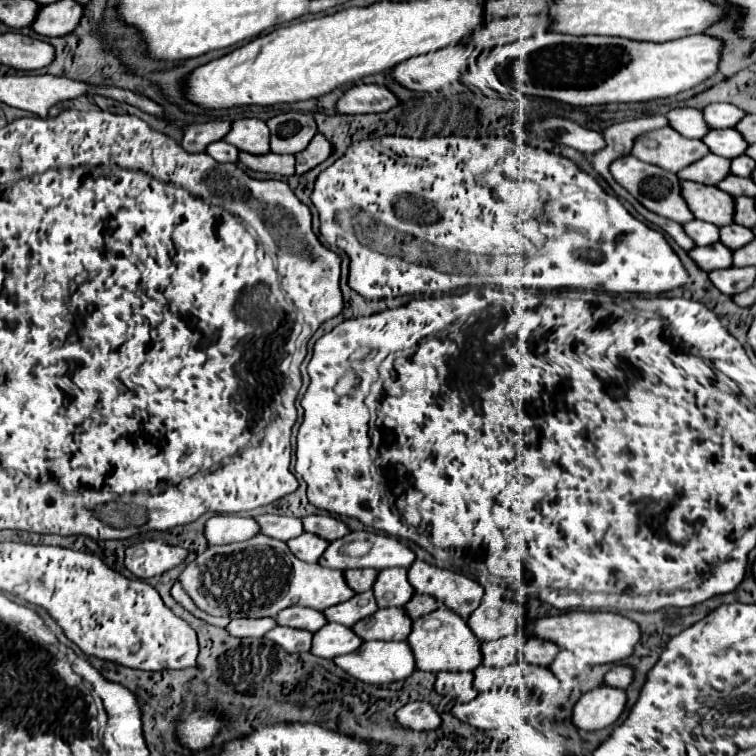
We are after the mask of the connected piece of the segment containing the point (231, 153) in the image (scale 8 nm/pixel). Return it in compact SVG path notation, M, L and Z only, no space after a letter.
M219 140L219 142L213 142L211 146L207 146L207 154L213 156L217 162L237 162L237 152L235 146Z

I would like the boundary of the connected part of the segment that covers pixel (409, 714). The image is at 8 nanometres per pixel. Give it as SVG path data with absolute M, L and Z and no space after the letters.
M409 702L397 712L397 722L411 730L435 730L441 724L441 714L431 702Z

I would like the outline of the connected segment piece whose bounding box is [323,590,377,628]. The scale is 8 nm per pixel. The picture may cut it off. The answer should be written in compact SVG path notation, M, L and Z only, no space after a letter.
M361 592L361 594L355 594L351 600L347 602L341 602L337 606L331 606L327 608L323 614L329 622L343 622L343 626L349 626L353 628L359 620L371 616L377 612L377 602L373 598L373 592Z

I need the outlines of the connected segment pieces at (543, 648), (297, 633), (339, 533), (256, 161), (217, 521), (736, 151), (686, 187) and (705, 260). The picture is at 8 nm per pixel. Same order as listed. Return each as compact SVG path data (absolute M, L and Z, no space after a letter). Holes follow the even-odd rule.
M531 636L525 644L525 660L531 664L541 664L541 666L549 666L553 662L553 658L557 656L559 648L551 642L551 640L541 640Z
M275 626L265 634L275 644L283 646L287 652L309 652L311 650L311 638L313 634L299 628L287 628L287 626Z
M307 516L307 518L303 518L303 528L305 528L305 532L317 534L329 542L343 538L345 534L351 532L345 522L341 522L333 516Z
M239 152L239 162L245 164L247 168L259 170L259 172L283 174L283 176L295 174L295 158L289 154L275 154L275 152L243 154L243 152Z
M213 516L205 524L205 538L213 544L231 544L231 542L245 542L259 534L259 524L255 518L247 516Z
M735 128L725 130L711 130L707 136L703 136L703 142L709 146L709 150L723 158L737 158L745 154L747 144L741 134L737 134Z
M681 182L681 192L697 220L711 222L715 226L727 226L735 222L735 198L717 186L703 186L697 182ZM729 220L729 222L719 222Z
M715 242L711 246L703 246L703 248L693 248L689 250L689 256L699 264L699 268L703 268L705 272L717 270L717 268L729 268L733 266L733 250L727 250L727 246L723 246L721 242Z

